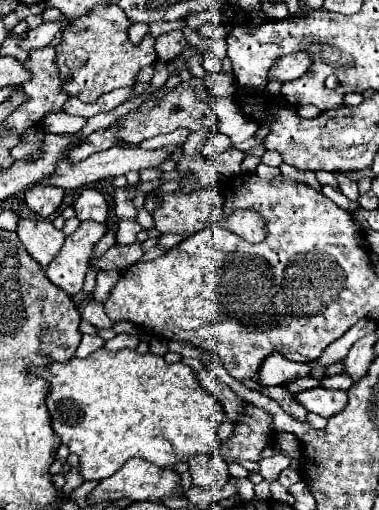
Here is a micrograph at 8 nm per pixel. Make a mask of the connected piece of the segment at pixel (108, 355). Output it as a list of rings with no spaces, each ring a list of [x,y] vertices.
[[[98,349],[84,359],[72,357],[68,363],[52,363],[48,369],[40,369],[38,375],[50,383],[46,405],[52,415],[52,427],[62,443],[80,457],[80,473],[84,479],[106,479],[132,457],[142,457],[158,467],[172,467],[188,461],[196,453],[216,453],[220,447],[218,429],[226,419],[224,407],[214,395],[202,389],[192,367],[184,363],[166,365],[162,357],[150,353],[140,355],[130,349]]]

